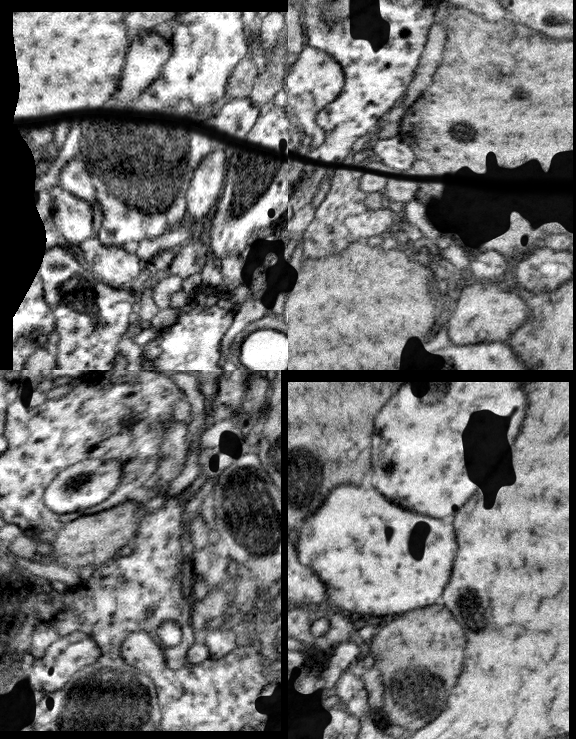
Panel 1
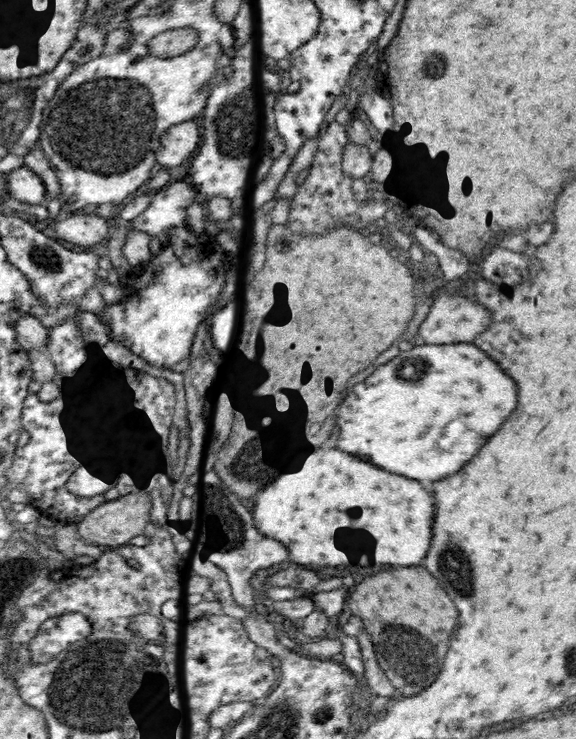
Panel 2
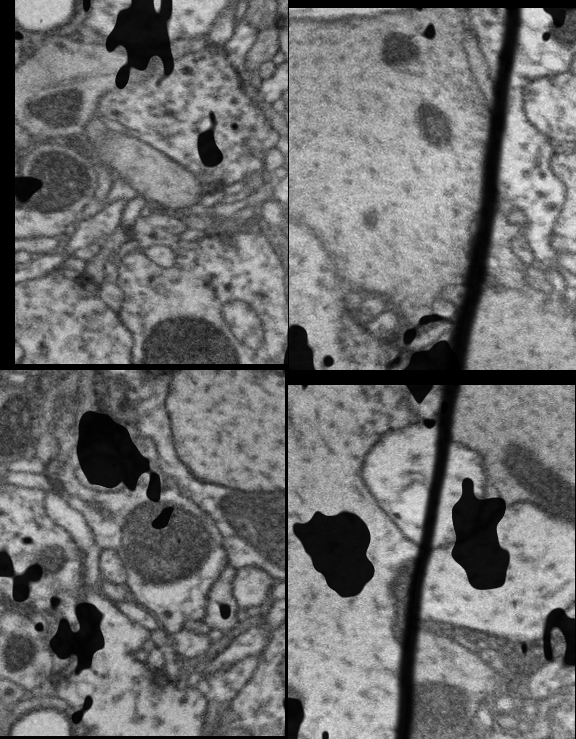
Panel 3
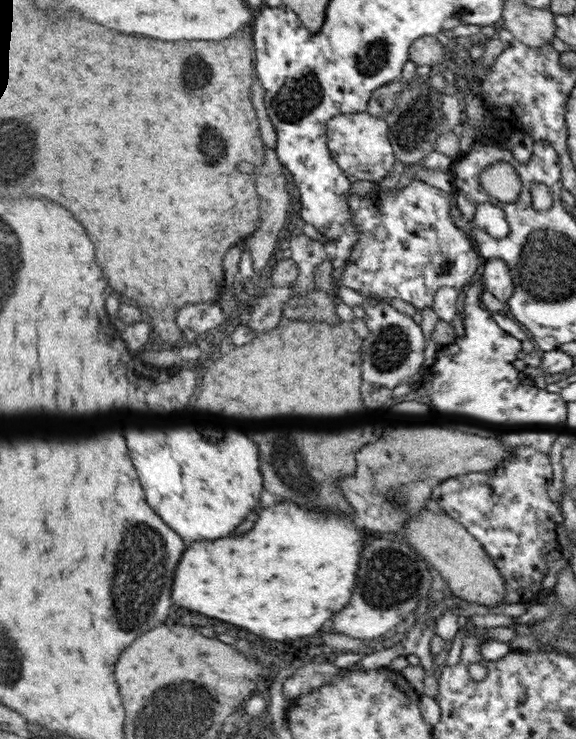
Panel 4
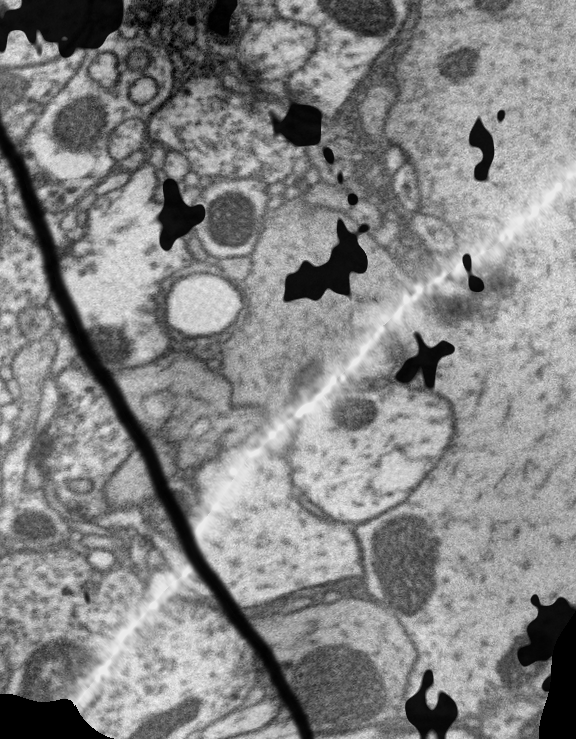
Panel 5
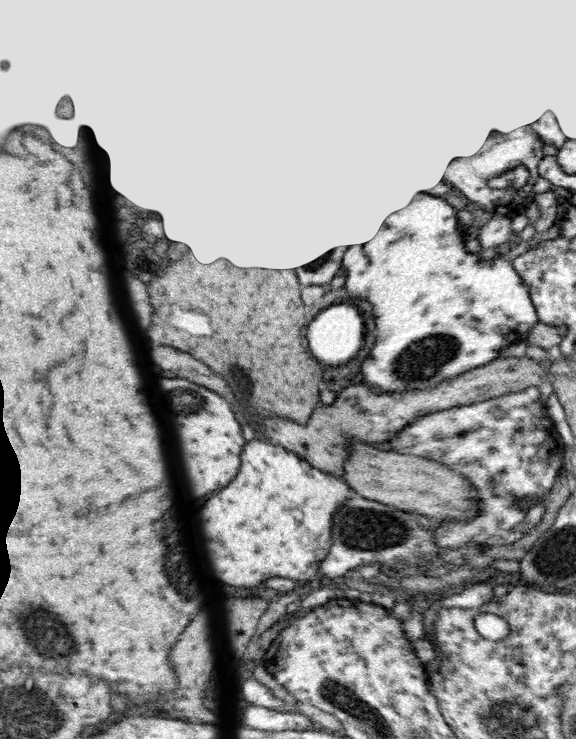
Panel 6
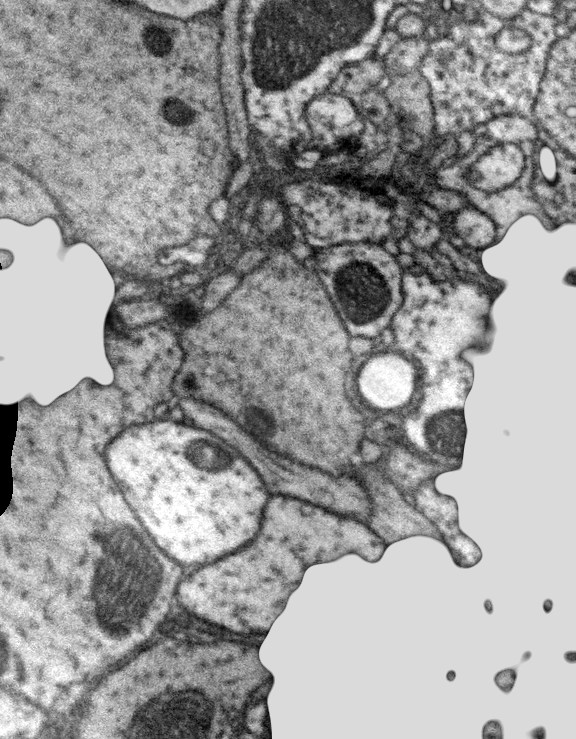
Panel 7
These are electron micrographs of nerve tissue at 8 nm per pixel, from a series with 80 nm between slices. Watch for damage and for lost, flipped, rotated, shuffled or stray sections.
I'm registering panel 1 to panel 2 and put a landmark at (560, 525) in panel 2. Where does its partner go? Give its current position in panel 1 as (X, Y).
(560, 550)

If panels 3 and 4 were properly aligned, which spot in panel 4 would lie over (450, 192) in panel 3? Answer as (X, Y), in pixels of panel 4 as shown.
(211, 215)

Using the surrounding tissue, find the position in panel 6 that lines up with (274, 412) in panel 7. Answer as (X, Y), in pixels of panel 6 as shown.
(248, 361)

